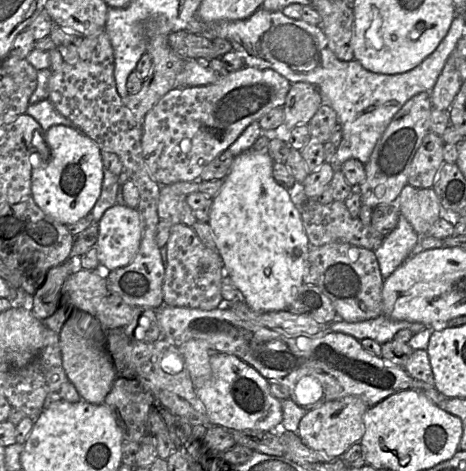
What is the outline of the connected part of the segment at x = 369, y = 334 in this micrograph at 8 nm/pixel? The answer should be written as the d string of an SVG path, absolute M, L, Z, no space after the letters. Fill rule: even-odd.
M385 315L360 322L333 322L329 323L331 332L338 332L350 335L358 341L369 338L379 344L391 341L395 334L401 329L409 329L416 334L426 328L426 325L419 322L405 320L393 320Z

